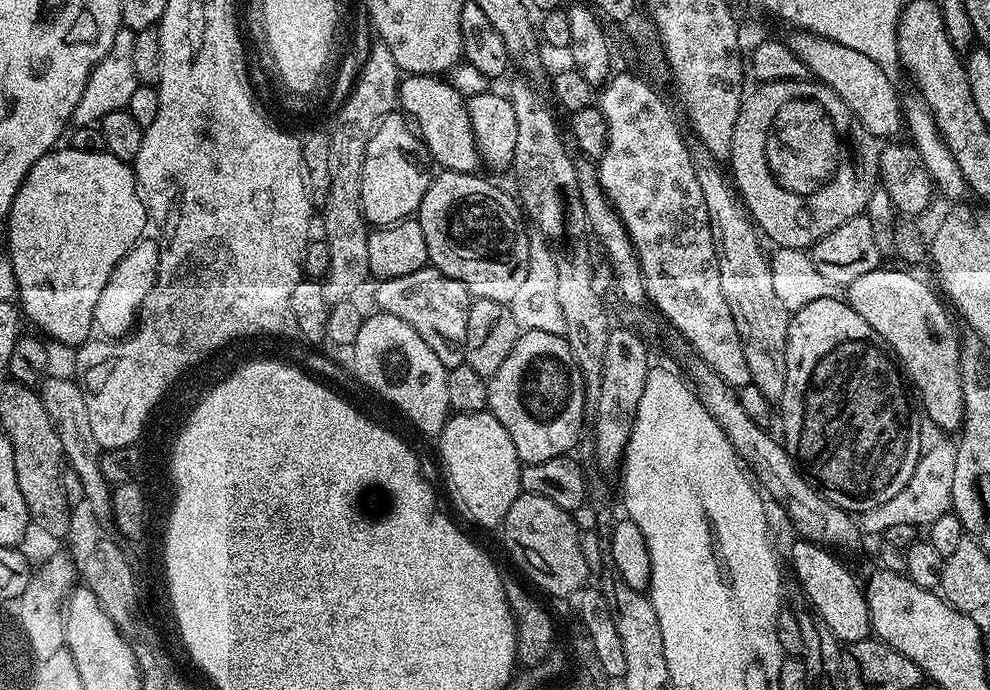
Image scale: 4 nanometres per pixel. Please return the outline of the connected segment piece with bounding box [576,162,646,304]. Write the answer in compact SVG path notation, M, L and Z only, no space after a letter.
M584 162L584 165L581 163L576 169L576 177L580 183L580 203L584 206L584 219L591 235L593 232L597 242L604 247L604 254L608 258L609 266L612 267L612 276L616 279L617 290L630 304L645 303L644 279L636 251L632 245L632 239L622 218L612 207L612 203L604 196L597 165L592 162Z

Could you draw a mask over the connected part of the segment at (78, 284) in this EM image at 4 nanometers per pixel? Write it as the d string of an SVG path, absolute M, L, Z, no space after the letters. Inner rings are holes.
M57 146L42 158L38 158L38 162L34 162L34 166L30 166L18 194L12 199L6 225L6 231L8 231L8 253L6 256L14 270L18 304L23 315L27 319L29 316L46 335L53 336L60 344L79 346L85 343L93 335L95 306L98 304L98 298L102 295L102 290L106 287L106 282L110 281L110 276L114 273L114 268L118 266L118 262L145 235L144 227L147 224L150 224L148 209L144 203L144 197L140 195L140 189L136 186L136 174L129 161L114 158L114 154L109 152L86 152L74 150L71 146Z

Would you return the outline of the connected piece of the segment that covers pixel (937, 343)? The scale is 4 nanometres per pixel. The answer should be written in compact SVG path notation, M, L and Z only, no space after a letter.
M881 266L870 270L870 274L862 274L862 278L854 278L854 282L846 286L846 302L891 348L922 405L923 415L928 415L942 431L955 433L964 423L960 377L962 332L956 329L948 313L949 305L941 299L937 289L919 280L912 273L915 271L904 271L908 272Z

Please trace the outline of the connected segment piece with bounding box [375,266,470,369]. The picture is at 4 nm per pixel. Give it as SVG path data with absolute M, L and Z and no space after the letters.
M429 266L414 270L414 274L386 278L375 286L375 307L386 314L394 314L394 318L402 318L406 326L414 326L422 342L426 342L426 346L430 346L430 350L438 354L438 362L442 362L444 368L449 369L464 363L466 318L470 303L470 293L465 284Z

